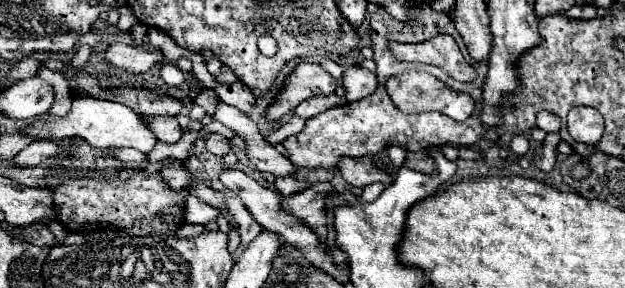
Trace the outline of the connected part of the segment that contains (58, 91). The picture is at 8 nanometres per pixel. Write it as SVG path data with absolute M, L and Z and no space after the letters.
M40 66L37 75L46 80L55 90L55 101L52 108L42 116L42 118L64 118L70 112L72 106L72 94L65 77L59 73L44 66Z

